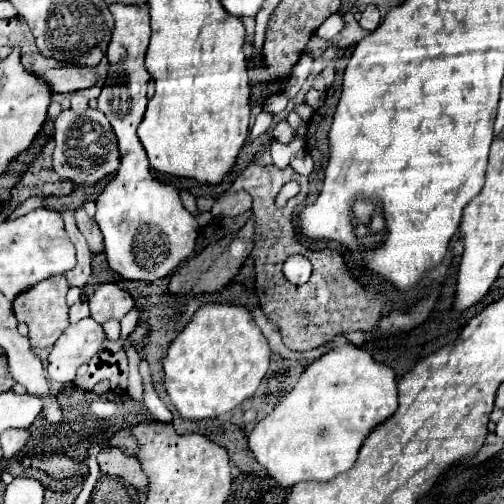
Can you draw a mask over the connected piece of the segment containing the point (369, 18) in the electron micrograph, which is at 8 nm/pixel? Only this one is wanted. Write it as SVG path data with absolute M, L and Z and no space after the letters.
M368 5L368 7L362 11L362 17L360 17L358 23L360 23L364 29L374 31L374 29L378 27L378 23L380 23L380 11L378 11L378 7L376 7L376 5Z

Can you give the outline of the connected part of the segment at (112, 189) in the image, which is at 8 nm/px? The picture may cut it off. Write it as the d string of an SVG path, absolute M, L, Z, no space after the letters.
M114 3L110 11L116 25L108 45L108 79L98 97L98 109L108 117L116 133L120 167L96 199L94 221L104 235L104 253L110 269L124 279L154 281L172 273L194 251L198 225L194 215L182 205L178 189L152 175L148 157L136 135L148 103L146 89L150 75L144 67L150 41L148 7Z

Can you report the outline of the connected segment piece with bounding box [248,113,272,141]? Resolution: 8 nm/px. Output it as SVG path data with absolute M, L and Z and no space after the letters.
M258 113L258 117L256 117L256 121L254 121L254 127L250 129L250 135L248 135L248 141L254 141L254 139L258 139L268 127L270 127L270 123L272 123L272 115L268 115L268 113Z

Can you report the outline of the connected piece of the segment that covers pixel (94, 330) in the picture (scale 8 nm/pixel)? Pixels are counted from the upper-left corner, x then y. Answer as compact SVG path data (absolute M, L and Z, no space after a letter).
M92 317L70 325L48 355L48 379L70 383L76 375L76 369L82 363L88 363L98 351L102 351L106 341L108 337L102 325L96 323Z

